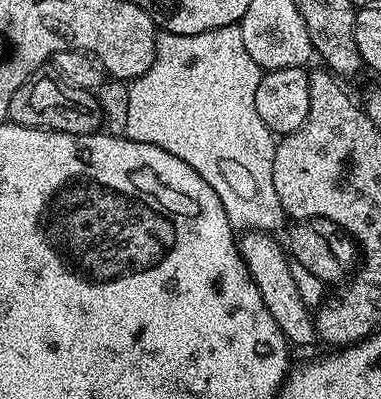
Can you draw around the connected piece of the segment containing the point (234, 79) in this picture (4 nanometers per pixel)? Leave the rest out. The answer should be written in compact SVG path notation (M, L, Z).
M229 24L220 30L208 30L204 34L192 34L191 36L159 31L156 42L156 58L152 62L152 66L144 75L129 81L128 126L124 133L126 139L160 146L160 150L168 150L168 154L176 154L176 158L188 162L188 166L192 166L192 170L196 170L196 174L200 174L200 178L204 178L204 182L208 182L208 186L212 186L212 190L216 190L216 194L225 202L228 218L238 230L261 225L261 220L268 219L278 208L276 186L272 182L272 162L274 161L276 136L275 133L268 130L268 126L264 126L264 122L260 122L260 114L256 114L256 86L260 86L262 74L263 69L252 60L247 47L244 46L240 28Z

